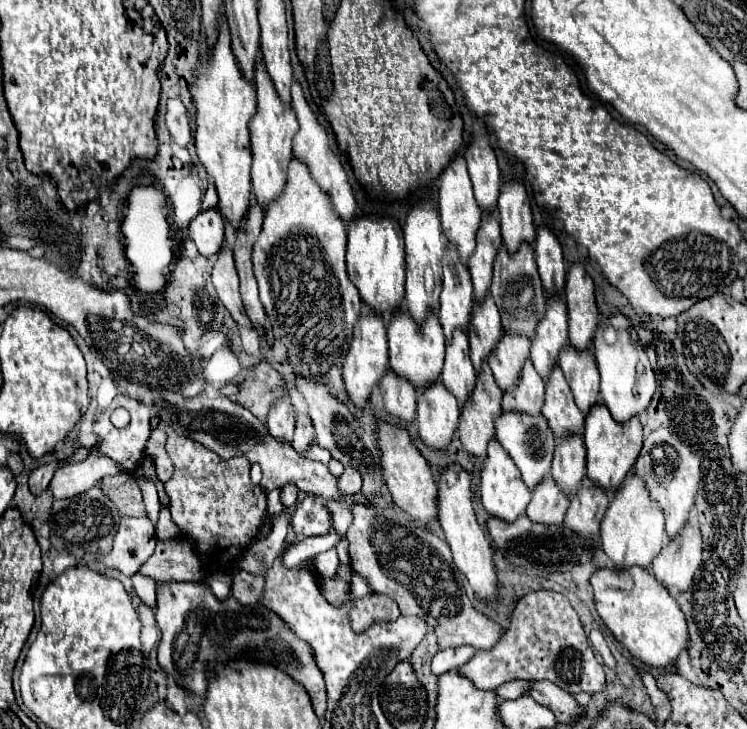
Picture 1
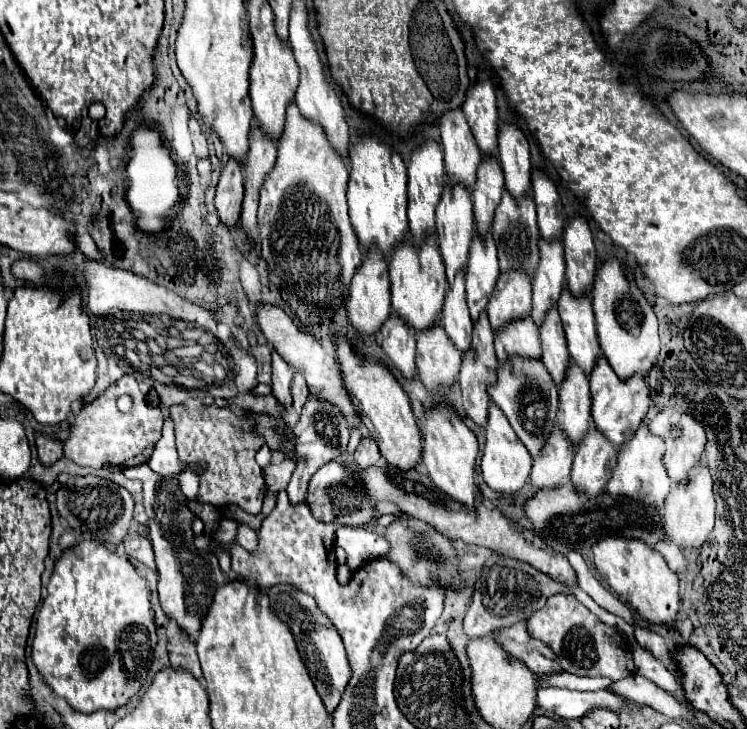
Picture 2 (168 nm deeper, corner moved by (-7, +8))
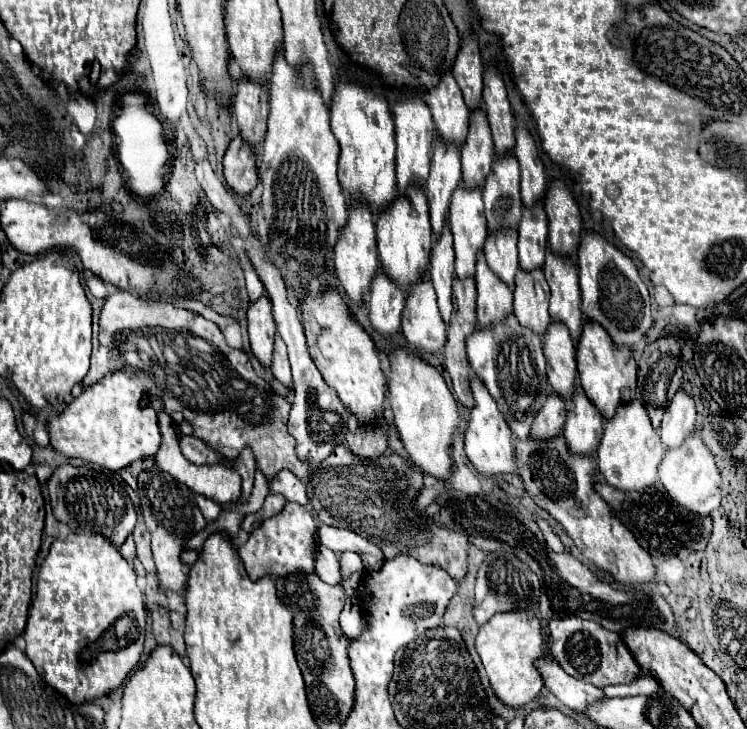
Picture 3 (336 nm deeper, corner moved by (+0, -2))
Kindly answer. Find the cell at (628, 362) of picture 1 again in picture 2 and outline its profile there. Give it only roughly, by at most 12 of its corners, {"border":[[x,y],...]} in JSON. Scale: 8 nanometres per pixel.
{"border":[[621,260],[591,296],[601,352],[619,378],[659,356],[657,316]]}

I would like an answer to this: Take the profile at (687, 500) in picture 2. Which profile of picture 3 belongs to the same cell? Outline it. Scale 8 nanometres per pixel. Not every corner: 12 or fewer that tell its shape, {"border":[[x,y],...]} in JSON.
{"border":[[696,434],[666,452],[658,476],[696,518],[720,504],[720,472]]}

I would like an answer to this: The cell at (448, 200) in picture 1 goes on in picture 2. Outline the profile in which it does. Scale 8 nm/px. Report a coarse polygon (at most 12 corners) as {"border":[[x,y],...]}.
{"border":[[461,108],[439,118],[445,168],[467,188],[481,152]]}

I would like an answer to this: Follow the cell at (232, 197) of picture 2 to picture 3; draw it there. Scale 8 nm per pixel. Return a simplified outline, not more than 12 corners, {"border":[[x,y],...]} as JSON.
{"border":[[240,136],[224,154],[224,178],[238,196],[258,184],[254,150]]}

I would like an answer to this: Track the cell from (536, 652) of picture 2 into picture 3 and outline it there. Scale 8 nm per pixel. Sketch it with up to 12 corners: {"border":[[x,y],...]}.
{"border":[[554,660],[534,662],[544,686],[568,708],[584,712],[602,690],[566,674]]}

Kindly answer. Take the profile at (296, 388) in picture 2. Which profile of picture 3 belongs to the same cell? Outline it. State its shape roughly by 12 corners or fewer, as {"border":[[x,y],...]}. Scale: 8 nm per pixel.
{"border":[[276,334],[272,374],[284,386],[292,386],[288,348]]}

